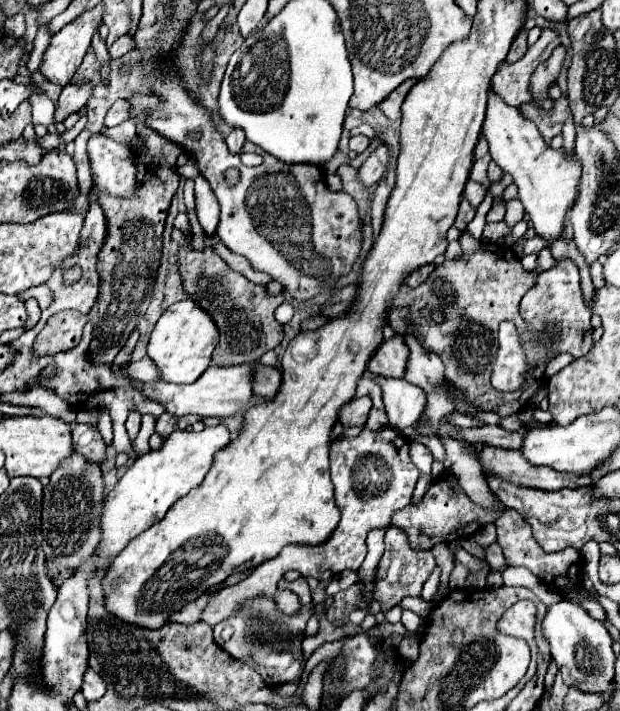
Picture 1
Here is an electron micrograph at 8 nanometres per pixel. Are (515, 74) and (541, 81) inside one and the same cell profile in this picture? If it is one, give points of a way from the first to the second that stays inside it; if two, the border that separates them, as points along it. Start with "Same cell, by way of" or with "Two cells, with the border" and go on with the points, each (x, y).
Two cells, with the border (537, 100), (531, 92), (532, 75), (535, 73), (536, 67), (546, 61), (556, 47), (561, 46)

